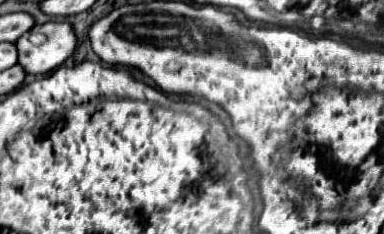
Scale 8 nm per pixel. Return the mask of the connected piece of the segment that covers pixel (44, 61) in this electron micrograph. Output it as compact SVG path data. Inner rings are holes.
M69 23L35 25L17 41L19 65L31 75L45 75L61 67L75 53L77 43L77 35ZM31 33L45 33L49 39L43 45L33 45L29 41Z

